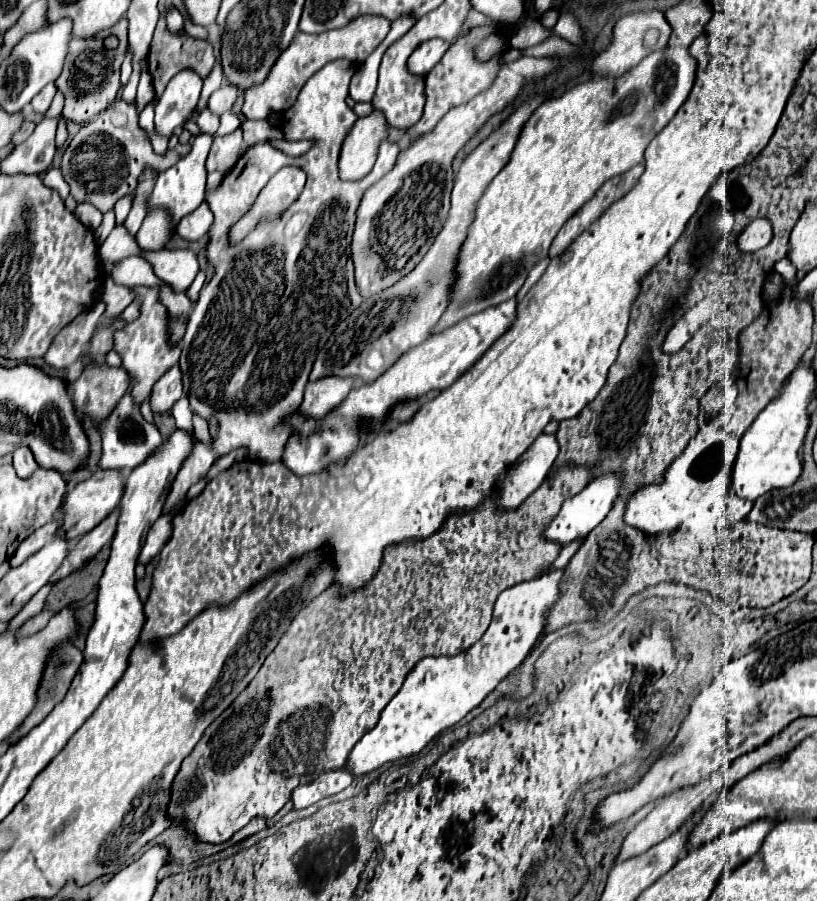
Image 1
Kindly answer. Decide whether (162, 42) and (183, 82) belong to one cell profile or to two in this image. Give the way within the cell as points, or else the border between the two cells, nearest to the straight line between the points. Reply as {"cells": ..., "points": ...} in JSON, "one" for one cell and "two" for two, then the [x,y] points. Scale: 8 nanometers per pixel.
{"cells":"two","points":[[157,100],[163,95],[167,84],[179,72],[186,69],[193,70],[193,72],[198,72],[198,75],[203,79]]}

